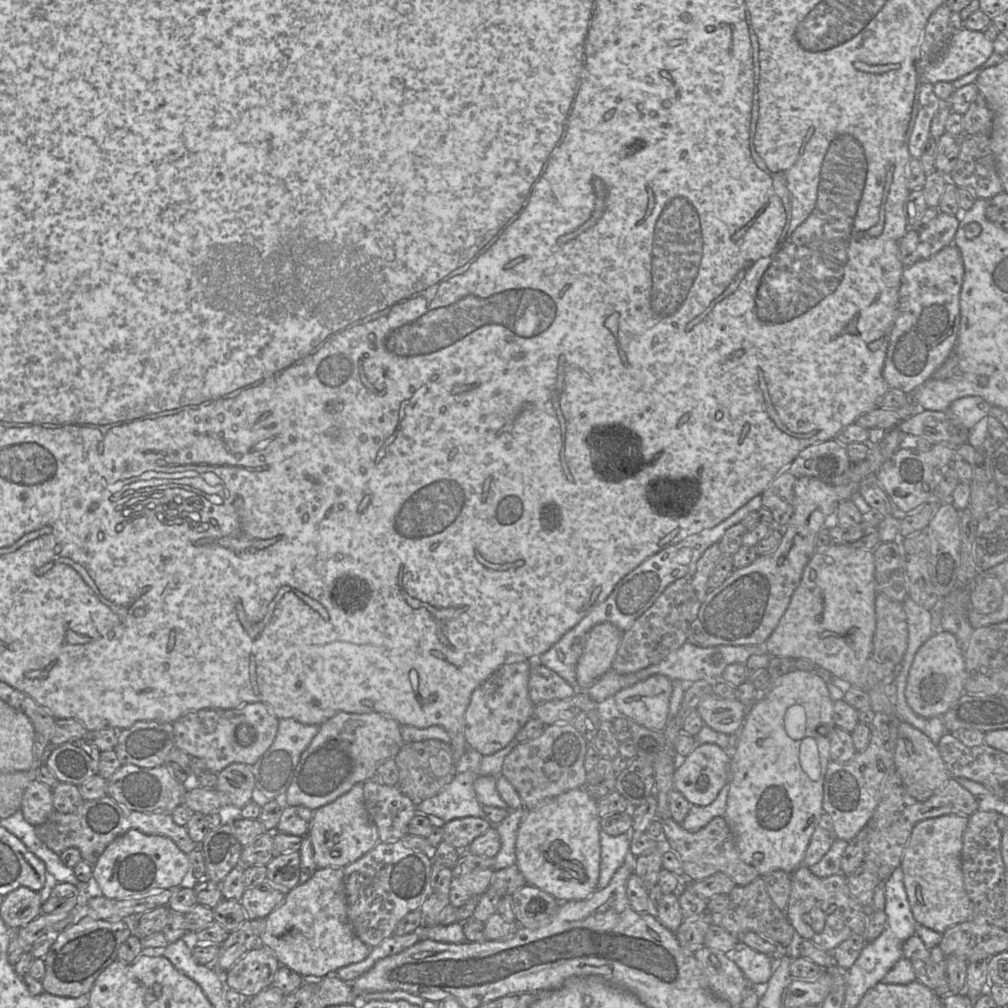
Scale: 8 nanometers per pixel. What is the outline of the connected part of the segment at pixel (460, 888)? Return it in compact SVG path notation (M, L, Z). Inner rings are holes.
M484 869L469 874L453 877L450 884L450 904L460 908L473 897L480 897L490 886L495 870Z

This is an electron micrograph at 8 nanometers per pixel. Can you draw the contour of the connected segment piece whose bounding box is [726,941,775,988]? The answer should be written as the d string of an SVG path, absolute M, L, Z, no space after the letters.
M741 941L726 955L737 964L750 985L763 988L769 981L775 966L775 960L770 955L756 951Z

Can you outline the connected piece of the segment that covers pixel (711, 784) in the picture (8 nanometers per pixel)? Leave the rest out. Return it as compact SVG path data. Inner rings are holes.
M713 743L697 744L686 758L678 757L673 784L691 804L707 806L730 780L730 754Z

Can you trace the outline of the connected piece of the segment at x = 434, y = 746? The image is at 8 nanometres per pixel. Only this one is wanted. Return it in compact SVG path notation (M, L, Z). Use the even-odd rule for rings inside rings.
M437 739L405 743L394 760L399 769L396 786L415 805L437 795L456 775L450 745Z

